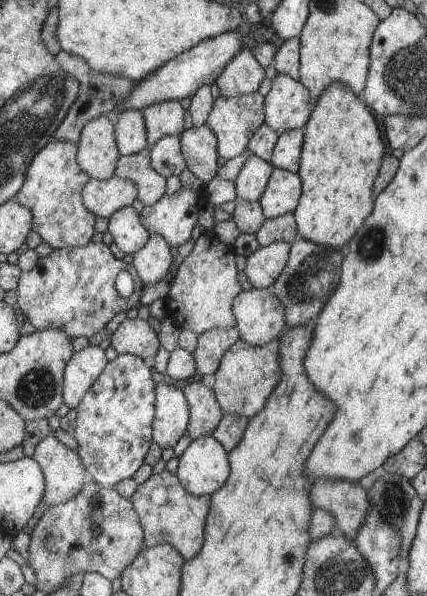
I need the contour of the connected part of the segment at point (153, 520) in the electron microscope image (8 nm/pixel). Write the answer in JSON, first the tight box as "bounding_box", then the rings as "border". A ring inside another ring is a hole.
{"bounding_box":[131,470,212,561],"border":[[[164,470],[162,473],[152,474],[150,479],[137,485],[131,499],[133,507],[140,516],[141,526],[145,530],[145,548],[171,544],[177,548],[185,561],[198,555],[198,551],[202,547],[204,521],[206,521],[209,506],[212,505],[211,496],[195,496],[181,483],[176,474]],[[158,487],[165,487],[168,492],[168,497],[163,505],[157,505],[152,501],[151,494]]]}

